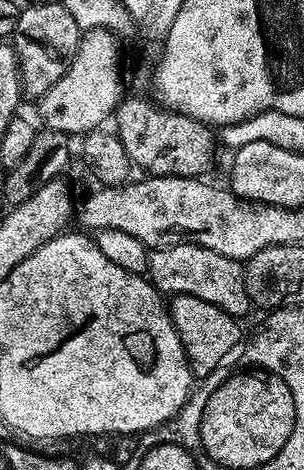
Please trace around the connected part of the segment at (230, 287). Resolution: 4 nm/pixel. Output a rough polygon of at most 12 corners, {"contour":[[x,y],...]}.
{"contour":[[196,243],[154,248],[151,284],[243,317],[244,264]]}

